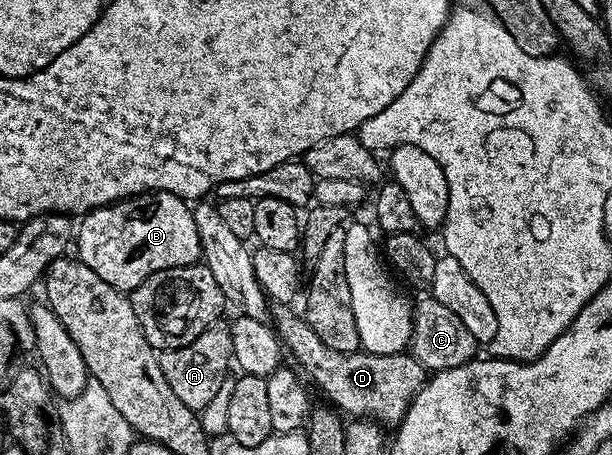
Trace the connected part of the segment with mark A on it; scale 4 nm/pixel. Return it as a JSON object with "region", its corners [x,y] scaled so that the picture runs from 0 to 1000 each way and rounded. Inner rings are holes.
{"region":[[[359,712],[343,719],[337,730],[330,730],[330,738],[324,738],[297,765],[260,771],[265,826],[271,826],[271,844],[278,844],[284,870],[291,870],[291,879],[297,879],[304,897],[333,905],[333,899],[358,870],[359,855],[363,866],[374,837],[373,802],[377,807],[382,796],[379,727],[368,719],[364,725],[363,719]],[[366,837],[369,837],[368,848]]]}

